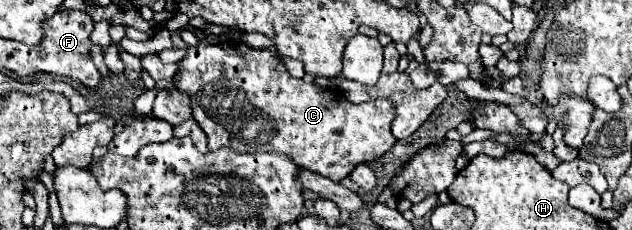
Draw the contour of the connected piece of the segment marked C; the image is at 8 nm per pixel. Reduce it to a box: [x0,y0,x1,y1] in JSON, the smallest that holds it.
[175,41,395,181]

